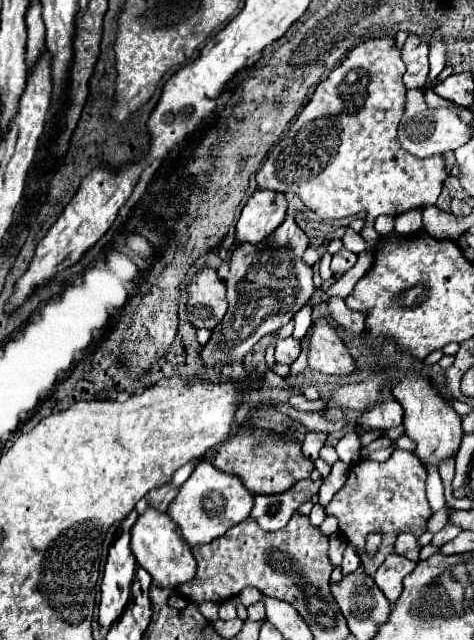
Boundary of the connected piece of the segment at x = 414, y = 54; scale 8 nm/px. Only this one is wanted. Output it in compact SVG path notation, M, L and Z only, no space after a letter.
M408 36L406 44L402 48L402 60L406 64L404 74L404 86L408 90L420 88L426 82L428 76L428 46L418 36Z

